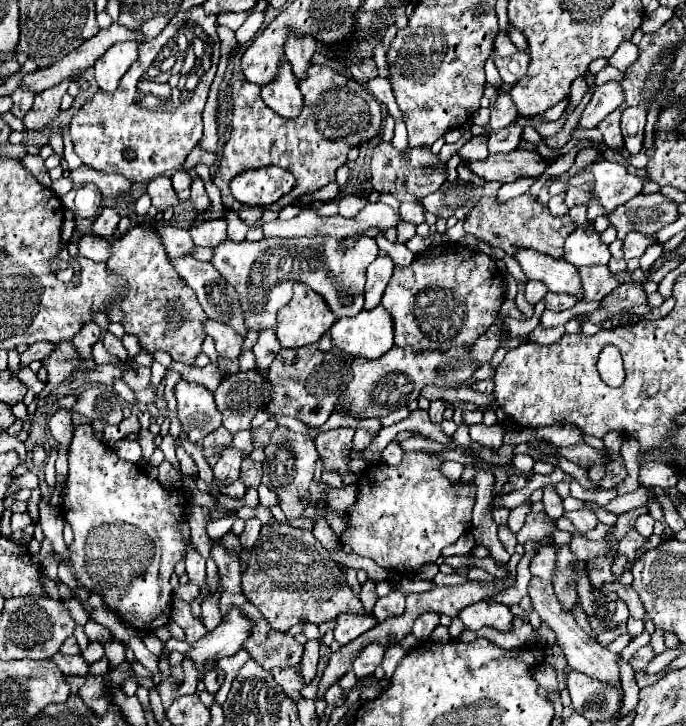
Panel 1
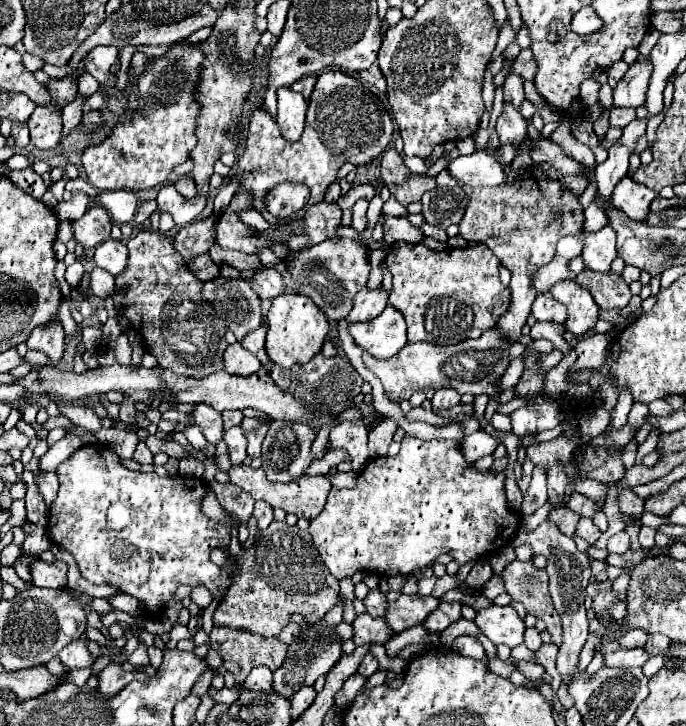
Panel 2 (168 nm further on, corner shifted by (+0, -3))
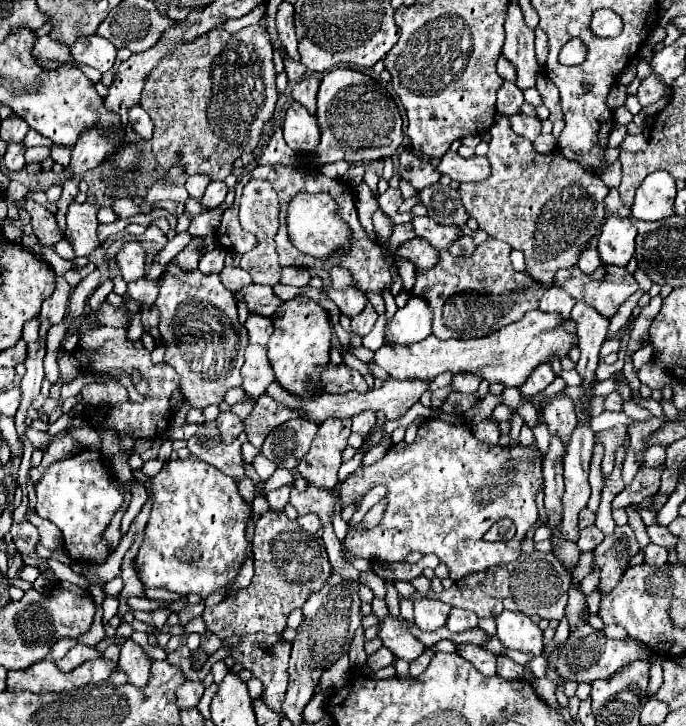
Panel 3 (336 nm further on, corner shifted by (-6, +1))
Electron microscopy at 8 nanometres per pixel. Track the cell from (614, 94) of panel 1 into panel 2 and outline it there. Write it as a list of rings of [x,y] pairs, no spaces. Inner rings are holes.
[[[650,62],[632,64],[624,78],[614,88],[614,108],[638,108],[646,100],[648,76],[652,72]]]

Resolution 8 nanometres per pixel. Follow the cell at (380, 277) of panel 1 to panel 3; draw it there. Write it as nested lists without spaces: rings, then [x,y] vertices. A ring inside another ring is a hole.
[[[368,304],[368,306],[364,308],[364,312],[360,312],[358,316],[354,316],[354,318],[352,318],[352,334],[354,334],[354,336],[364,338],[364,336],[372,330],[372,326],[374,326],[376,318],[378,318],[376,310]]]

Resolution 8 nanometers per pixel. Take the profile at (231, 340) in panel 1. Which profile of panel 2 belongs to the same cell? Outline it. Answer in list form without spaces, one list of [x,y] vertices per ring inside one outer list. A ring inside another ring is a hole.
[[[240,342],[230,344],[224,350],[224,370],[228,374],[240,374],[240,376],[248,376],[260,370],[260,362],[256,356],[252,356],[248,350],[244,350],[240,346]]]

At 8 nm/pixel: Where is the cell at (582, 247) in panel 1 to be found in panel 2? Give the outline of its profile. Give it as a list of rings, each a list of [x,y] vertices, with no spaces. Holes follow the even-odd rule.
[[[604,226],[598,232],[582,234],[584,250],[582,260],[586,268],[596,272],[608,272],[612,260],[616,258],[616,232],[610,226]]]

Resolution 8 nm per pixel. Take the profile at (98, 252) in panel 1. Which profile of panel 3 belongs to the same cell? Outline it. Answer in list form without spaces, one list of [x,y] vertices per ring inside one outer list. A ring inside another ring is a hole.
[[[128,242],[118,254],[116,254],[118,266],[124,274],[124,282],[134,282],[146,276],[146,262],[148,252],[138,242]]]

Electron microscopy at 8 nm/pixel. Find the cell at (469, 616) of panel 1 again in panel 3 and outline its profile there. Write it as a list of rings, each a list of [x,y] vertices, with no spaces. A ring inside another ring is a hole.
[[[504,610],[498,618],[498,638],[506,648],[540,656],[544,652],[544,632],[524,612]]]

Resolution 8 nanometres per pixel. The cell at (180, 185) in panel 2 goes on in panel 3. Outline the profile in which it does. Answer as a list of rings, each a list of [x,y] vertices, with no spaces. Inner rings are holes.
[[[198,174],[198,176],[190,176],[190,178],[186,180],[186,190],[190,192],[192,198],[200,200],[202,194],[206,192],[206,186],[208,186],[208,184],[210,184],[210,178],[206,178],[206,176],[202,176],[202,174]]]

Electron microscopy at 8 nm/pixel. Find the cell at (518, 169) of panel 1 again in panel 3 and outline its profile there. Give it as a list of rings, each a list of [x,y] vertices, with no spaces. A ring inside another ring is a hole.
[[[448,150],[438,164],[438,172],[444,176],[450,176],[456,182],[478,182],[490,176],[490,164],[484,156],[472,156],[462,158],[458,152]]]

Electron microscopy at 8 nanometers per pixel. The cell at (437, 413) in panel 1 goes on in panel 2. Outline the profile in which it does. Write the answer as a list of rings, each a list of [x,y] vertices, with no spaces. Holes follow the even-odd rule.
[[[444,388],[444,390],[436,390],[434,398],[432,398],[432,410],[448,410],[452,406],[456,406],[460,402],[460,394],[454,388]]]

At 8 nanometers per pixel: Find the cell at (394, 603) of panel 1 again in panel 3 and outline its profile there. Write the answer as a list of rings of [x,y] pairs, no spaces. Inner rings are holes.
[[[420,598],[418,602],[414,602],[414,620],[420,630],[432,632],[432,630],[446,626],[446,618],[448,618],[450,610],[452,608],[440,600]]]

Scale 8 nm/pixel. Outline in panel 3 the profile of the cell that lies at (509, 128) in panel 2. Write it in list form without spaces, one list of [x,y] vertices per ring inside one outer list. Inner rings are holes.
[[[504,82],[504,86],[498,90],[498,102],[496,102],[496,110],[500,114],[512,116],[520,110],[520,106],[524,104],[522,98],[522,90],[514,84],[514,82]]]

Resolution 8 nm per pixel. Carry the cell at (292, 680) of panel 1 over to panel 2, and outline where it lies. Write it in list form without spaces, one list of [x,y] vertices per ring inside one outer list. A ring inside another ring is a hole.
[[[258,666],[254,668],[248,678],[246,678],[246,686],[252,690],[264,690],[264,692],[272,692],[272,672],[266,666]]]

